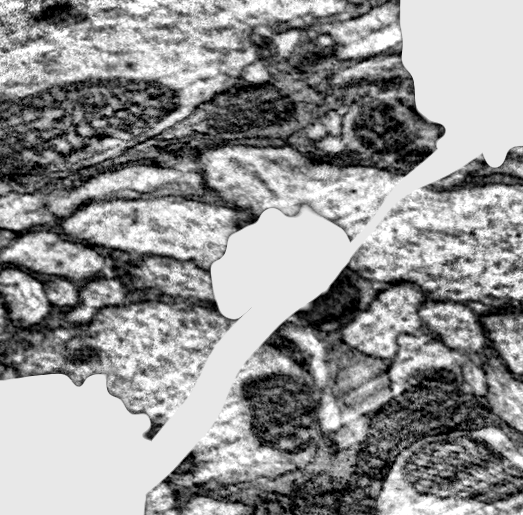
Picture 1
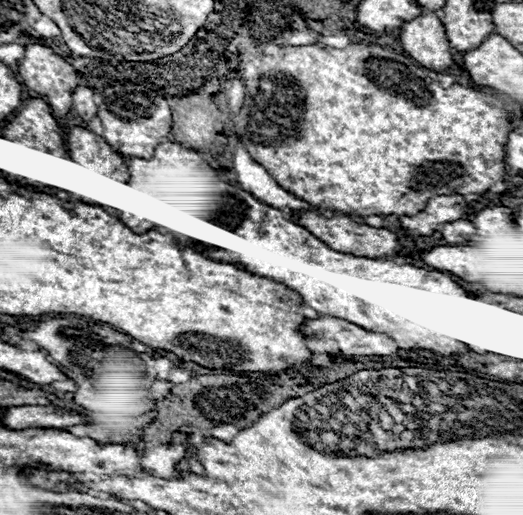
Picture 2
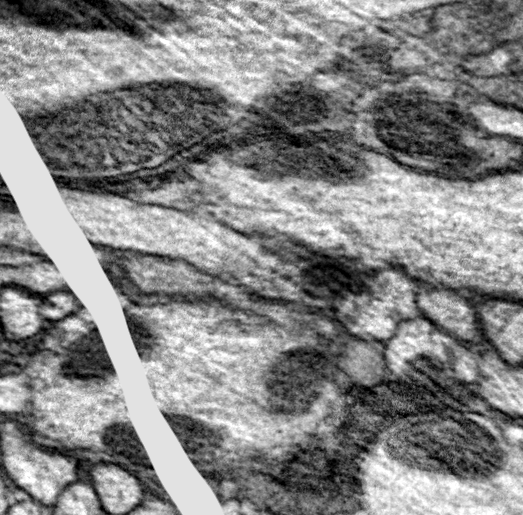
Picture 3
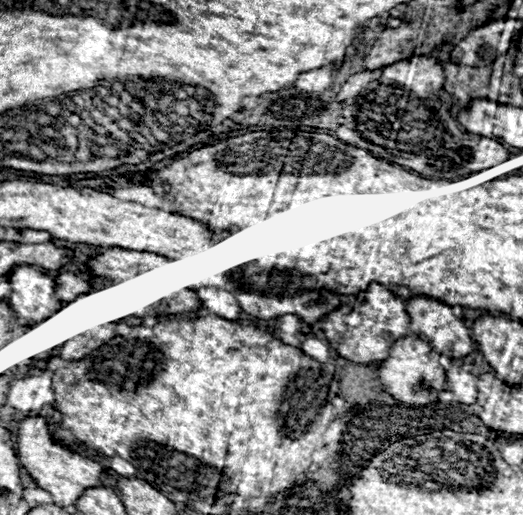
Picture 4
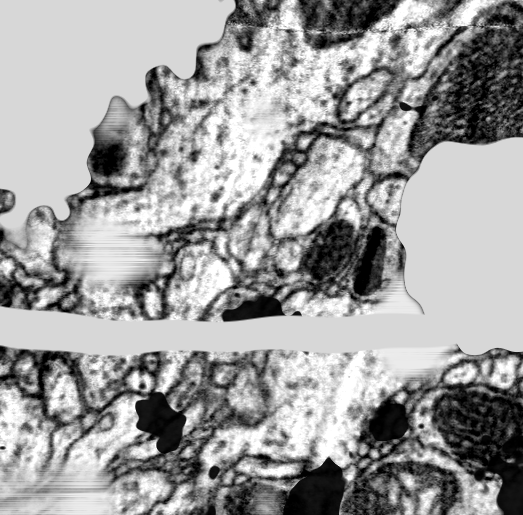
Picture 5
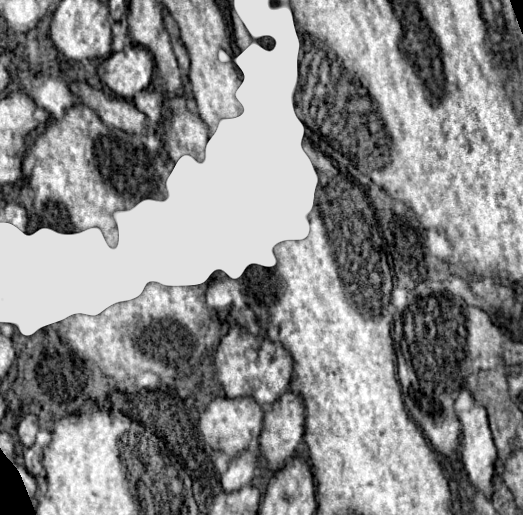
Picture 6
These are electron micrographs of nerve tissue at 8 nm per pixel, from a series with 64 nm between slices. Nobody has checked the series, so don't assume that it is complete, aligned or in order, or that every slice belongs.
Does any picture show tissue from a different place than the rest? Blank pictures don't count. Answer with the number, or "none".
5

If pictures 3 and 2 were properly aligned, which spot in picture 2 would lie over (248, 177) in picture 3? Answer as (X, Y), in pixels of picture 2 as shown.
(275, 341)

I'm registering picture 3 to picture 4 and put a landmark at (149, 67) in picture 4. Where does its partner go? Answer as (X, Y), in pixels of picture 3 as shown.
(170, 74)

